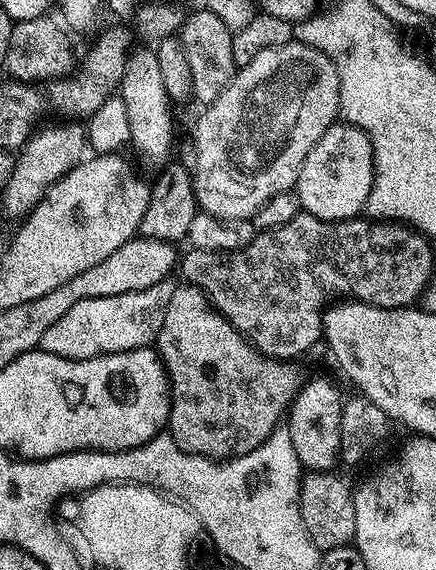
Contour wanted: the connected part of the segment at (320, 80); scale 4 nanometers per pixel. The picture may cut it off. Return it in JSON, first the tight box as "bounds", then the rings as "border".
{"bounds":[193,40,340,222],"border":[[[292,40],[277,48],[265,48],[265,52],[257,52],[249,64],[236,69],[225,92],[202,113],[193,131],[197,148],[193,188],[198,209],[227,222],[250,219],[270,198],[277,196],[277,192],[294,187],[301,164],[305,164],[305,156],[309,156],[309,148],[313,148],[340,117],[337,68],[325,52],[317,52],[317,48],[309,48],[303,42]]]}

